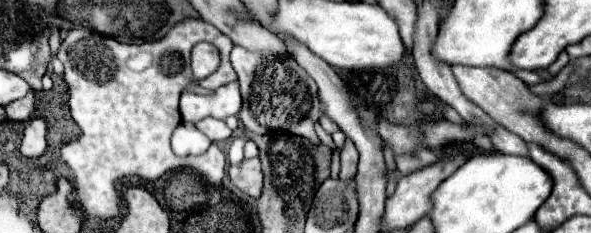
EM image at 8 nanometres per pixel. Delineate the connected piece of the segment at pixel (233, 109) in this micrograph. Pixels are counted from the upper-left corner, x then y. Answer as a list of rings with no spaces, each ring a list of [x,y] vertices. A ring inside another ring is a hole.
[[[237,82],[221,86],[211,96],[199,96],[199,94],[183,94],[181,96],[183,120],[203,120],[208,116],[217,116],[224,120],[229,116],[235,116],[241,107],[242,97],[239,94]]]

